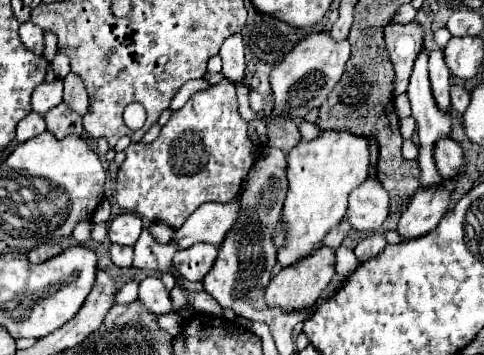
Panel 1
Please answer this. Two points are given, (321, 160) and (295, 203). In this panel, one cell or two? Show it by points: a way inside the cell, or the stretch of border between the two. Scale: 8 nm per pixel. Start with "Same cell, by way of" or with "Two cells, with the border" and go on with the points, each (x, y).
Same cell, by way of (306, 182)

